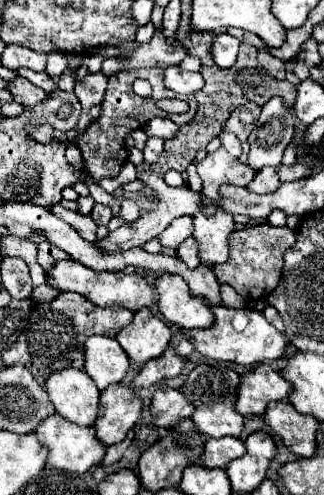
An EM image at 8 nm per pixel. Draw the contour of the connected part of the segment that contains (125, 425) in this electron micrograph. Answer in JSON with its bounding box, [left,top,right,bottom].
[94,385,142,445]

